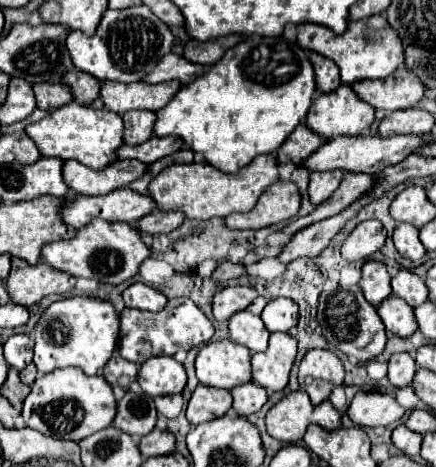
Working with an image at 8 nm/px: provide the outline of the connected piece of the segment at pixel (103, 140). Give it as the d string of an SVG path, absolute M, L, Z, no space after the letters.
M70 102L48 112L40 122L28 124L24 132L34 140L42 156L54 156L62 160L72 158L88 168L102 170L108 164L116 162L116 148L122 144L124 124L122 118L118 114L110 114L110 110L96 110L80 102Z

